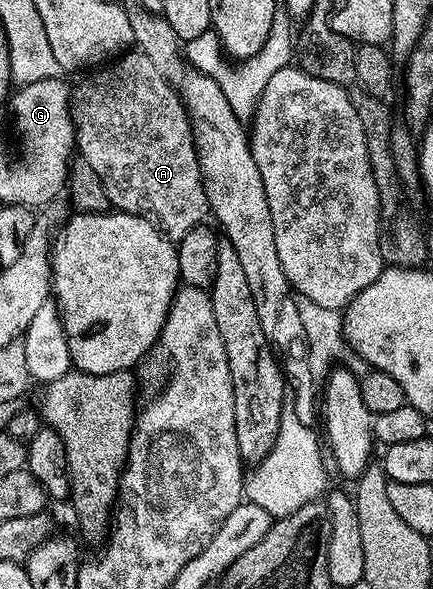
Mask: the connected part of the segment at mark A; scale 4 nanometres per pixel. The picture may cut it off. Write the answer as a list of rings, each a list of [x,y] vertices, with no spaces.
[[[136,49],[113,58],[99,69],[89,70],[85,75],[88,76],[70,91],[70,114],[72,124],[76,126],[75,150],[79,158],[94,169],[98,181],[102,181],[102,189],[106,189],[109,204],[115,210],[153,223],[165,239],[179,241],[186,237],[190,229],[205,222],[204,214],[207,216],[210,210],[196,159],[192,128],[177,90],[168,85],[169,80],[158,73],[158,69],[154,69],[154,61]]]

